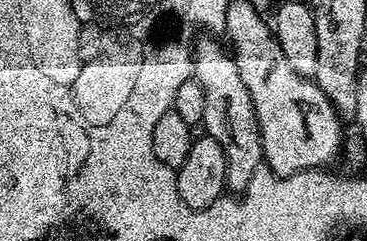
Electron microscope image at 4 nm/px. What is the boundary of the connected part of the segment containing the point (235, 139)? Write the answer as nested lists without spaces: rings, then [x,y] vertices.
[[[200,37],[193,46],[193,77],[201,84],[201,88],[205,88],[205,116],[201,126],[202,129],[207,129],[204,130],[206,137],[217,140],[217,144],[221,144],[225,152],[227,190],[242,192],[249,188],[253,172],[264,165],[259,121],[255,115],[253,100],[249,96],[249,88],[245,88],[245,80],[241,80],[241,72],[237,72],[234,57],[228,53],[222,41],[214,42],[211,38],[214,37]]]

